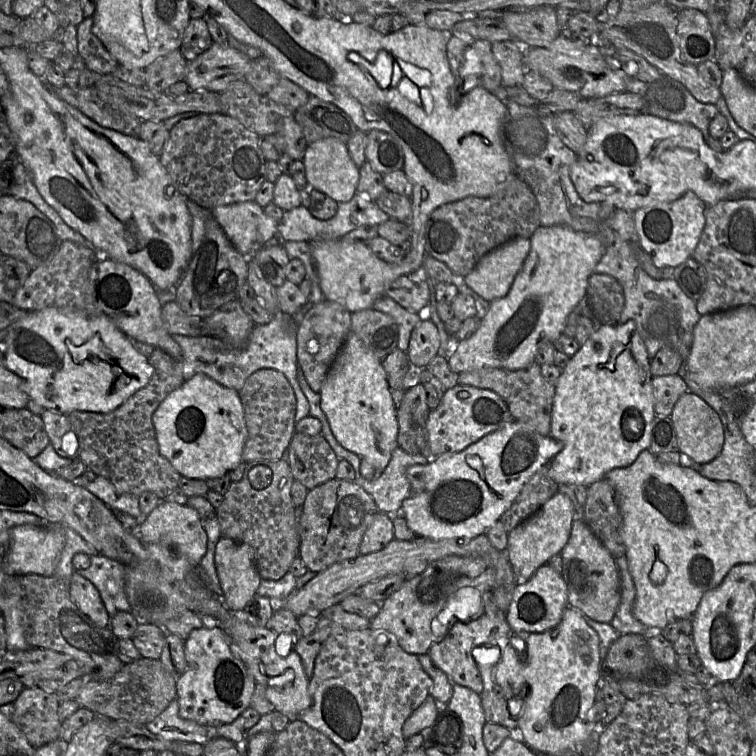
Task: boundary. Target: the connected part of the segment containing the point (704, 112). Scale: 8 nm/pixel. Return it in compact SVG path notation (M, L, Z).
M664 76L655 82L649 83L642 97L644 99L642 113L654 115L673 122L690 123L700 130L707 145L707 139L712 139L709 133L709 124L719 113L717 105L699 102L679 81Z

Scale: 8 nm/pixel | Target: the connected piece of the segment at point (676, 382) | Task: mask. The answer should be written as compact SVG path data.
M678 375L652 377L654 416L670 416L679 397L688 391L684 379Z

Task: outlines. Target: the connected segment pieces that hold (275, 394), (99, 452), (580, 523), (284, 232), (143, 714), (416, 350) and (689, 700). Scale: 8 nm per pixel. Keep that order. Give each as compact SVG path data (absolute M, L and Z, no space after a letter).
M260 369L246 379L239 396L248 431L242 454L243 461L281 459L290 445L296 425L296 398L290 383L279 371Z
M154 349L148 362L153 368L149 383L117 409L107 414L76 411L68 416L79 440L79 459L88 470L109 480L120 492L140 497L148 491L164 500L179 487L182 476L160 454L152 417L159 405L184 383L184 379L180 361L161 349Z
M584 520L573 521L569 540L560 554L569 606L579 609L585 617L611 623L620 603L620 575L615 558Z
M356 193L348 202L338 203L338 210L335 216L328 220L319 220L312 216L308 208L299 206L290 211L285 211L282 220L278 226L278 235L280 242L287 241L309 241L318 239L339 239L350 231L365 225L380 225L391 219L382 211L375 202L365 195Z
M141 657L123 664L121 670L108 681L90 680L80 689L75 701L80 707L111 720L125 720L146 725L156 718L176 698L176 679L160 659Z
M422 319L412 330L407 350L408 359L414 369L426 368L439 353L440 336L430 319Z
M636 633L621 634L611 644L602 661L602 679L614 680L627 699L653 694L683 705L709 703L705 689L689 686L679 675L679 669L673 671L659 663L650 652L648 639Z

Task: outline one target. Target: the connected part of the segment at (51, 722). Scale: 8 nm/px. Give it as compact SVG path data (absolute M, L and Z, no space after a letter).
M24 688L14 704L11 720L35 748L60 738L60 700L56 693Z

